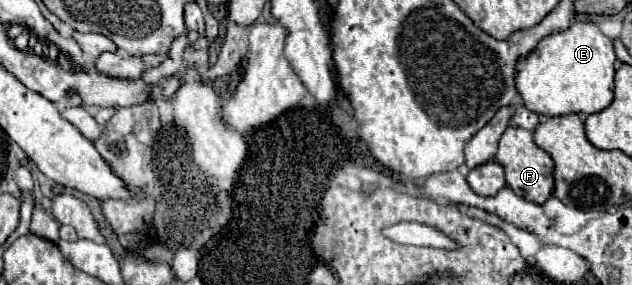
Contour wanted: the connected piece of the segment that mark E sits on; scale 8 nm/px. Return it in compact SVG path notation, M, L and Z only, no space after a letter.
M576 21L568 29L542 37L542 41L516 63L516 89L532 113L556 117L566 113L600 113L614 99L616 55L612 39L594 23Z

